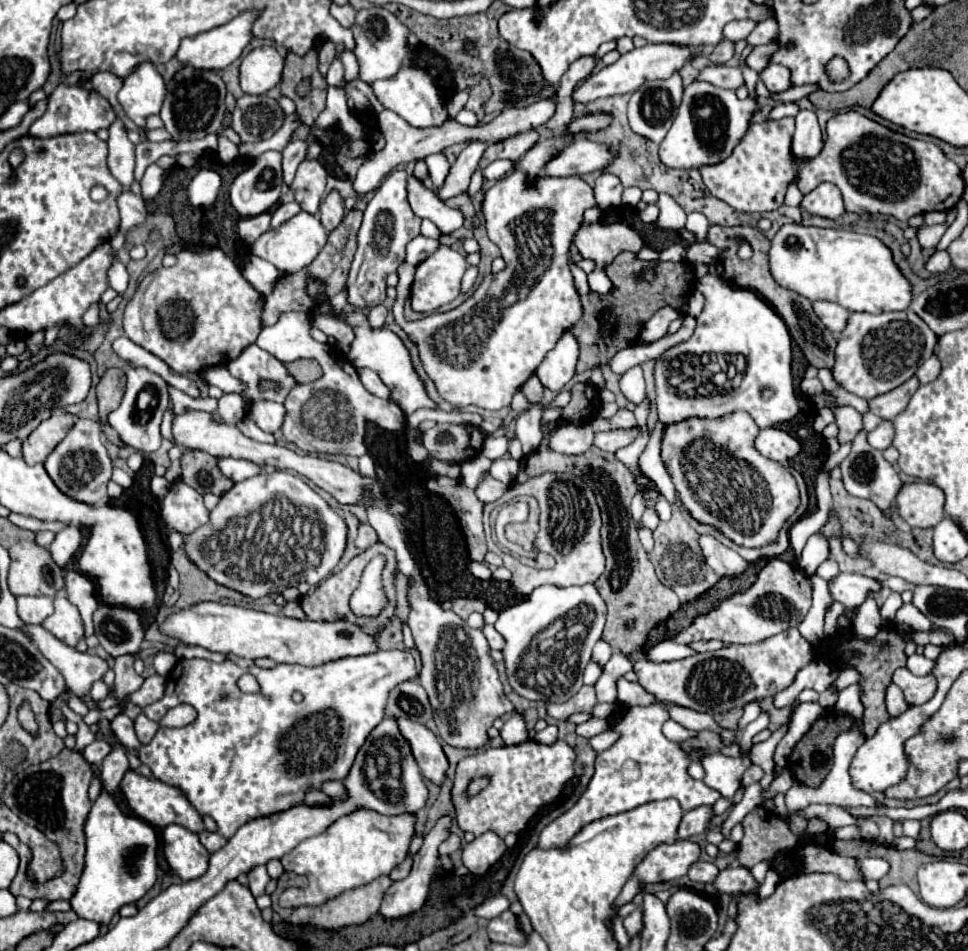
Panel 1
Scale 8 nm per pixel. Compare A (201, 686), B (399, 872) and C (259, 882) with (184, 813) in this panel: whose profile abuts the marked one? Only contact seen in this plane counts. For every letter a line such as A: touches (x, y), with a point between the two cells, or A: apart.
A: touches (182, 792)
B: apart
C: apart

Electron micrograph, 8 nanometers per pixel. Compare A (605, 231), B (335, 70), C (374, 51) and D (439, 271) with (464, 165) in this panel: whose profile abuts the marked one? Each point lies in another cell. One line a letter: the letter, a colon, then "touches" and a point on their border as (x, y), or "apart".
A: apart
B: apart
C: apart
D: apart

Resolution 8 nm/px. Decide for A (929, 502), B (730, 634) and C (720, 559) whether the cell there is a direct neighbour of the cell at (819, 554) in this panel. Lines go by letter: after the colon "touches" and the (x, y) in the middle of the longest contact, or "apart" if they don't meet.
A: apart
B: touches (802, 570)
C: apart

